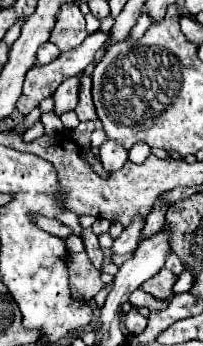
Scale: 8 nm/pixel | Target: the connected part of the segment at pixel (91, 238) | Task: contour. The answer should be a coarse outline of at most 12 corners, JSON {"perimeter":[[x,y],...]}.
{"perimeter":[[83,229],[85,251],[91,263],[101,269],[103,251],[97,235]]}

